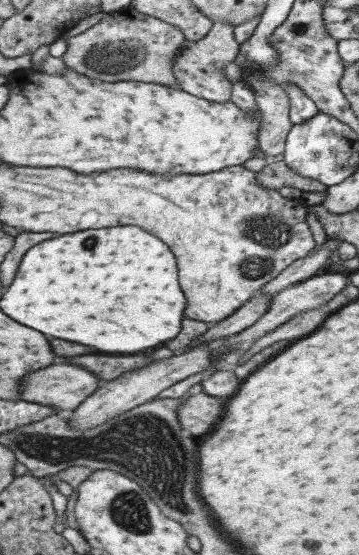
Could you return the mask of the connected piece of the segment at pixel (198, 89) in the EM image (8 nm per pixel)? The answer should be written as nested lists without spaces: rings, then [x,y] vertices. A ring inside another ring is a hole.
[[[213,23],[206,36],[196,42],[184,40],[173,53],[171,73],[175,77],[177,86],[171,86],[211,102],[225,102],[230,100],[232,82],[223,74],[223,69],[236,58],[239,50],[235,42],[231,27],[228,23]]]

